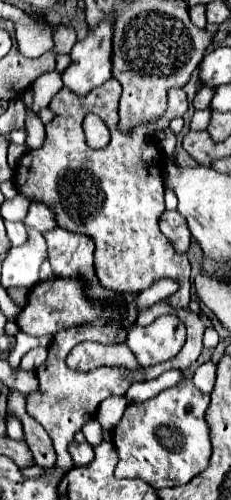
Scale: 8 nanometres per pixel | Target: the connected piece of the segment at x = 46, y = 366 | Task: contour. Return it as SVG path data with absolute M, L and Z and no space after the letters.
M156 303L156 305L144 309L144 313L138 315L136 323L144 327L144 325L150 325L160 315L176 315L178 319L182 319L182 323L188 329L188 339L186 339L182 350L170 359L170 361L164 361L160 365L146 367L146 369L134 369L132 371L132 369L124 369L124 367L100 367L100 369L94 369L90 373L78 373L78 371L70 371L66 367L64 359L66 359L68 351L74 345L78 345L82 341L98 341L102 345L124 343L126 335L128 335L128 329L124 329L124 327L108 325L104 321L92 321L88 325L76 325L72 329L62 329L60 333L56 333L56 337L52 339L52 343L48 347L48 359L36 369L40 385L38 385L38 391L34 391L34 393L30 393L26 397L26 413L30 417L34 417L46 429L46 433L52 437L54 449L56 449L56 455L58 455L58 461L56 461L58 467L64 467L64 469L72 467L72 457L68 455L68 443L74 439L74 433L80 431L84 423L88 423L90 419L94 419L96 409L98 409L98 405L104 399L108 399L110 395L124 395L126 389L134 381L156 379L158 375L162 375L168 369L180 369L180 371L184 371L186 367L190 367L198 359L198 355L202 351L202 335L206 331L206 327L200 321L200 317L196 313L190 313L188 309L178 309L178 307L172 307L168 303Z

